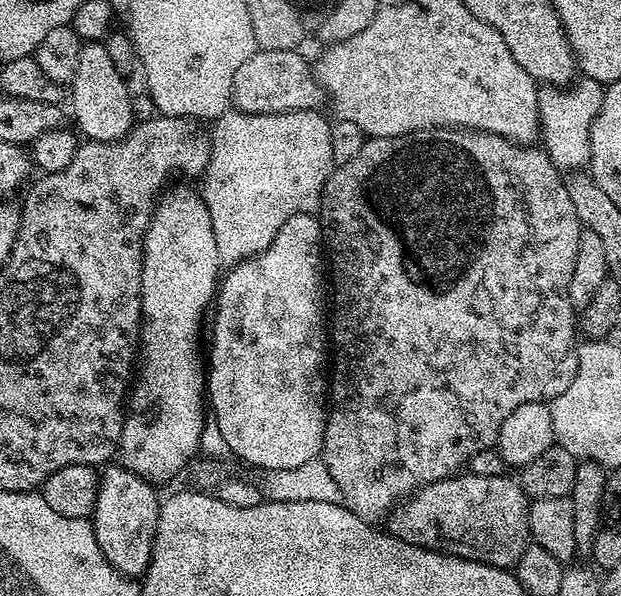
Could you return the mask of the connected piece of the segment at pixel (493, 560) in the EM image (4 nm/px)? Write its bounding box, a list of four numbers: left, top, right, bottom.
[388,474,531,570]

